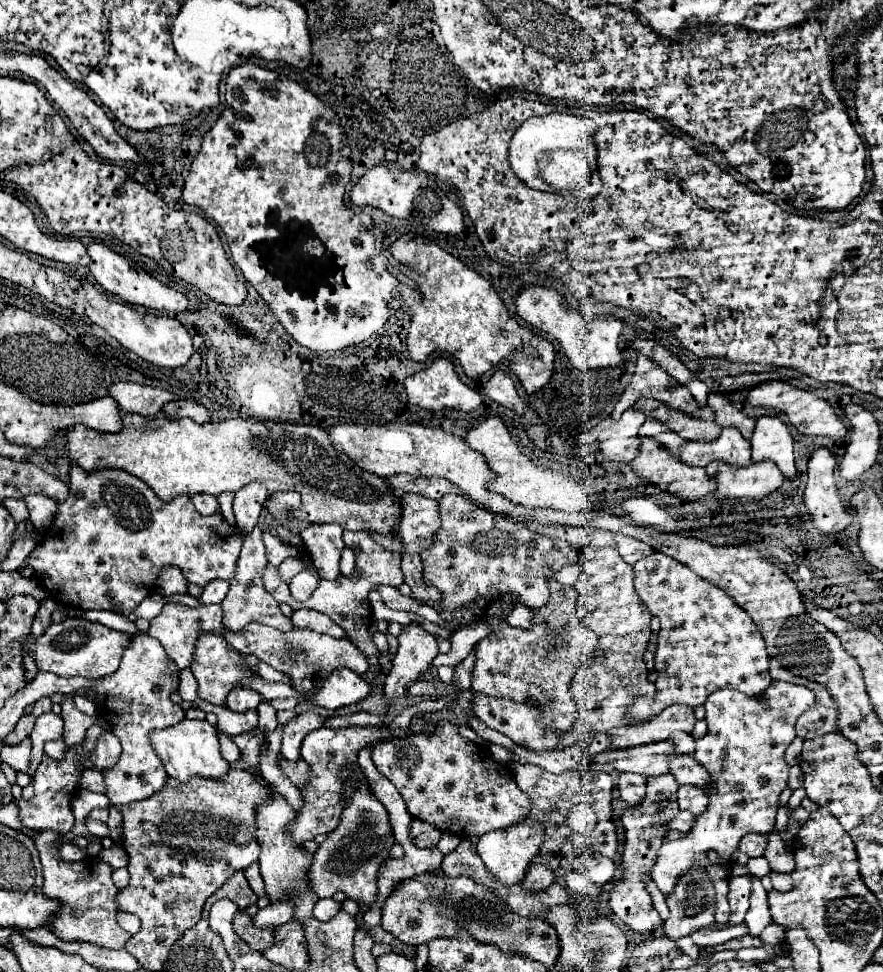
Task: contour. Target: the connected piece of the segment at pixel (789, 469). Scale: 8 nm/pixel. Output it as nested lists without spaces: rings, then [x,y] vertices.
[[[777,416],[757,418],[755,432],[751,436],[753,462],[773,460],[783,476],[793,478],[797,474],[793,462],[793,436]]]

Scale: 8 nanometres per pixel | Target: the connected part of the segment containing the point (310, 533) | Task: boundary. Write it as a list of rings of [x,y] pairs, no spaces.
[[[309,524],[301,530],[301,538],[307,556],[319,570],[321,578],[337,578],[341,574],[341,550],[345,548],[343,528],[337,524]]]

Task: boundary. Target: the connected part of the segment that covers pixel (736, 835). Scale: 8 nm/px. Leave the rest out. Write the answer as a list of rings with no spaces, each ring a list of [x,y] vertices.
[[[773,682],[761,696],[745,696],[737,690],[713,692],[705,708],[707,736],[697,740],[695,760],[713,776],[713,788],[709,788],[709,806],[705,814],[695,816],[693,828],[679,840],[665,840],[657,862],[651,870],[651,878],[667,896],[677,886],[677,880],[691,870],[691,864],[701,864],[705,876],[709,876],[715,888],[715,922],[725,924],[729,920],[727,884],[729,862],[732,858],[720,857],[722,863],[711,862],[709,852],[735,852],[739,840],[749,832],[769,834],[775,828],[775,812],[779,806],[779,794],[787,786],[789,766],[785,762],[785,750],[793,742],[797,718],[813,708],[816,703],[812,690],[799,684]]]

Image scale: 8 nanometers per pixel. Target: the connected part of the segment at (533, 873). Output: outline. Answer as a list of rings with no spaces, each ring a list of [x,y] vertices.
[[[531,864],[525,874],[523,886],[529,890],[545,890],[553,882],[555,882],[555,874],[551,868],[547,868],[543,864]]]

